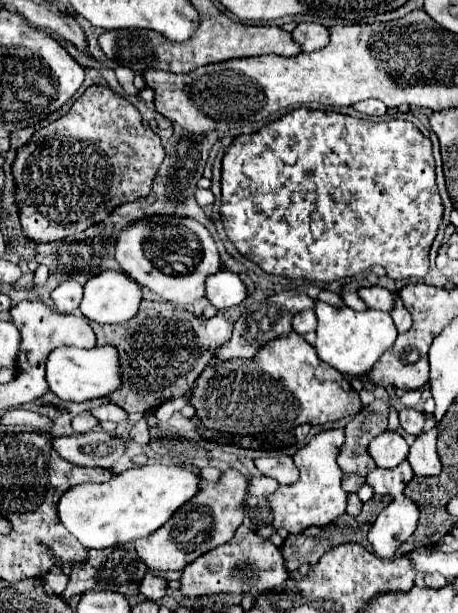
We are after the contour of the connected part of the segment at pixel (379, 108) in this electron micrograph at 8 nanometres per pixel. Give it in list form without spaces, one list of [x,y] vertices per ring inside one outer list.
[[[367,99],[367,101],[355,103],[355,105],[353,105],[353,109],[361,111],[361,113],[363,113],[363,115],[367,115],[367,117],[381,117],[381,115],[385,115],[385,113],[387,113],[385,103],[383,103],[383,101],[379,101],[379,99]]]

